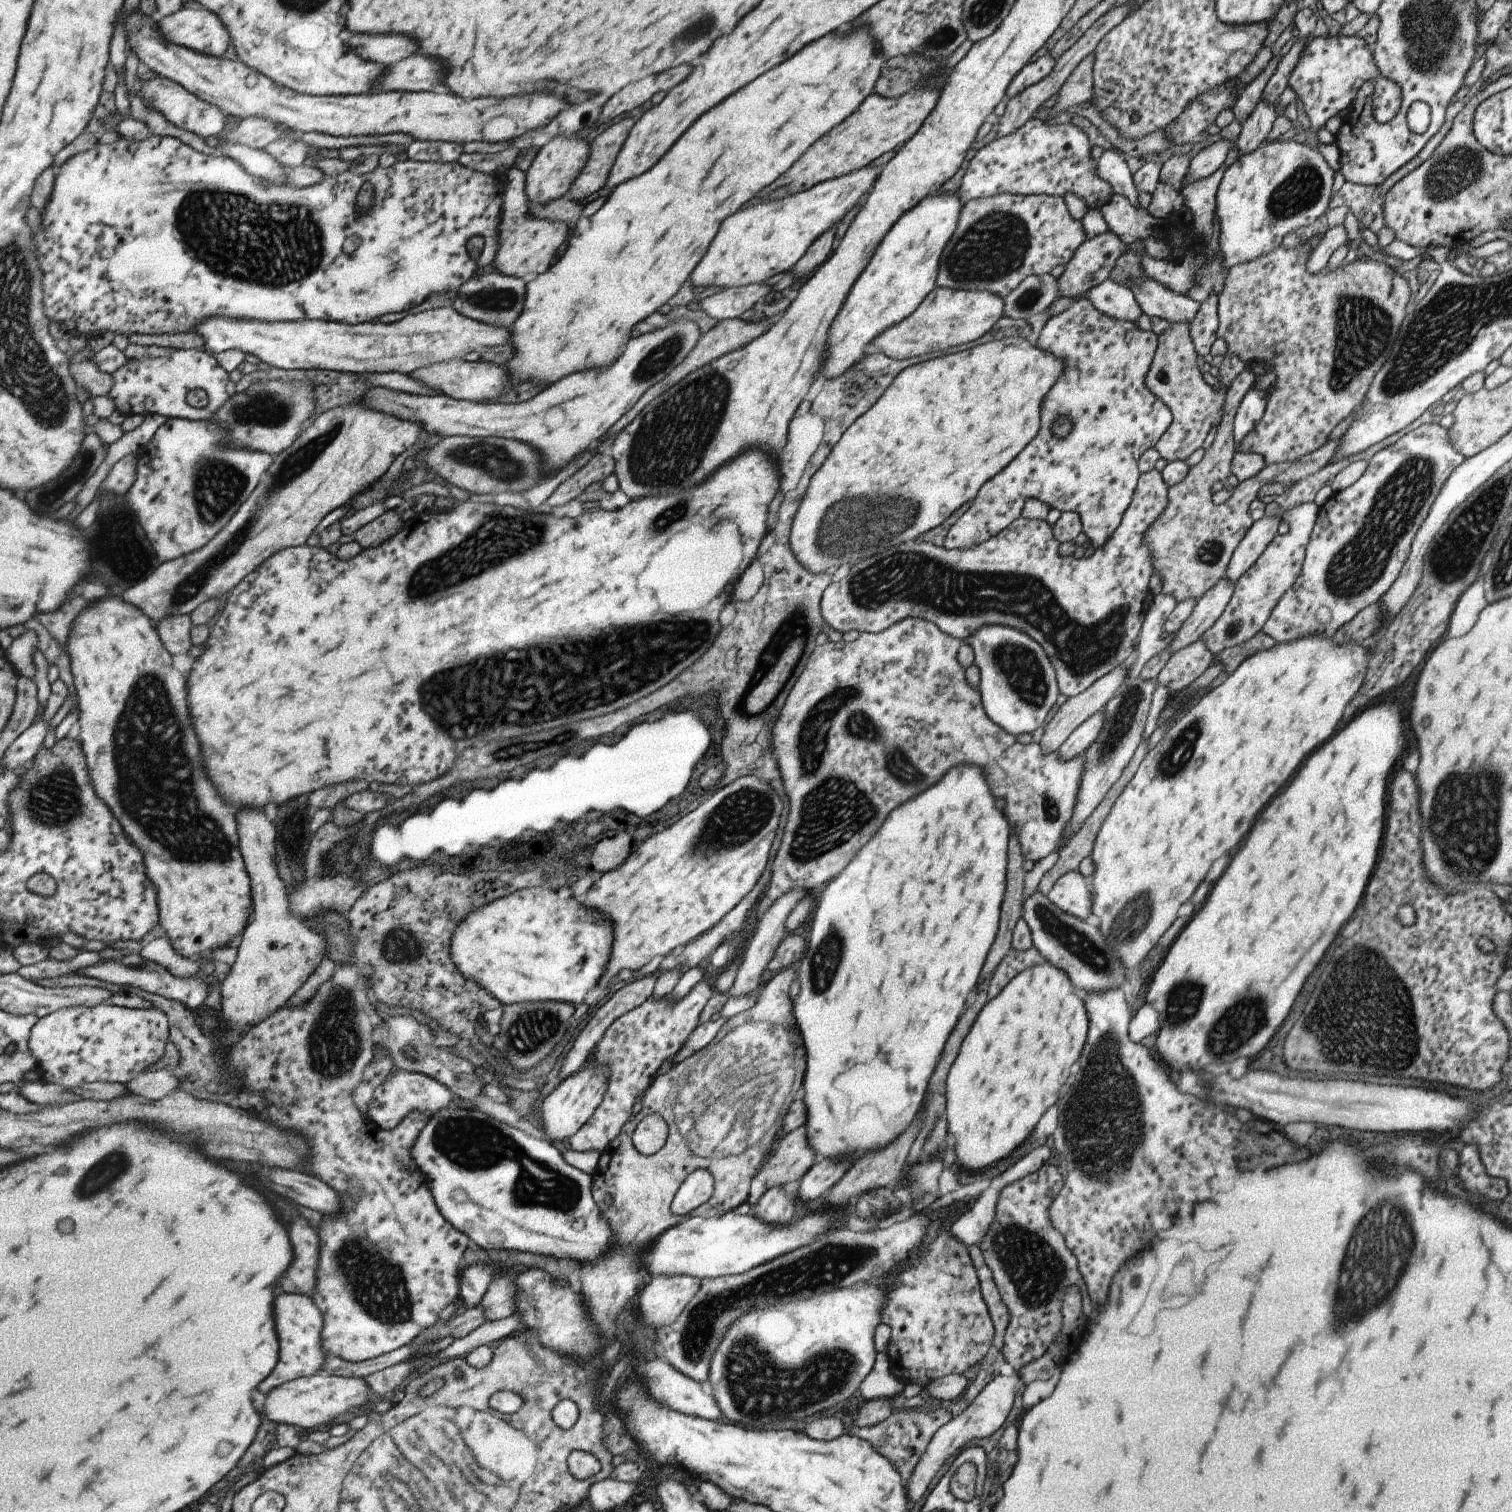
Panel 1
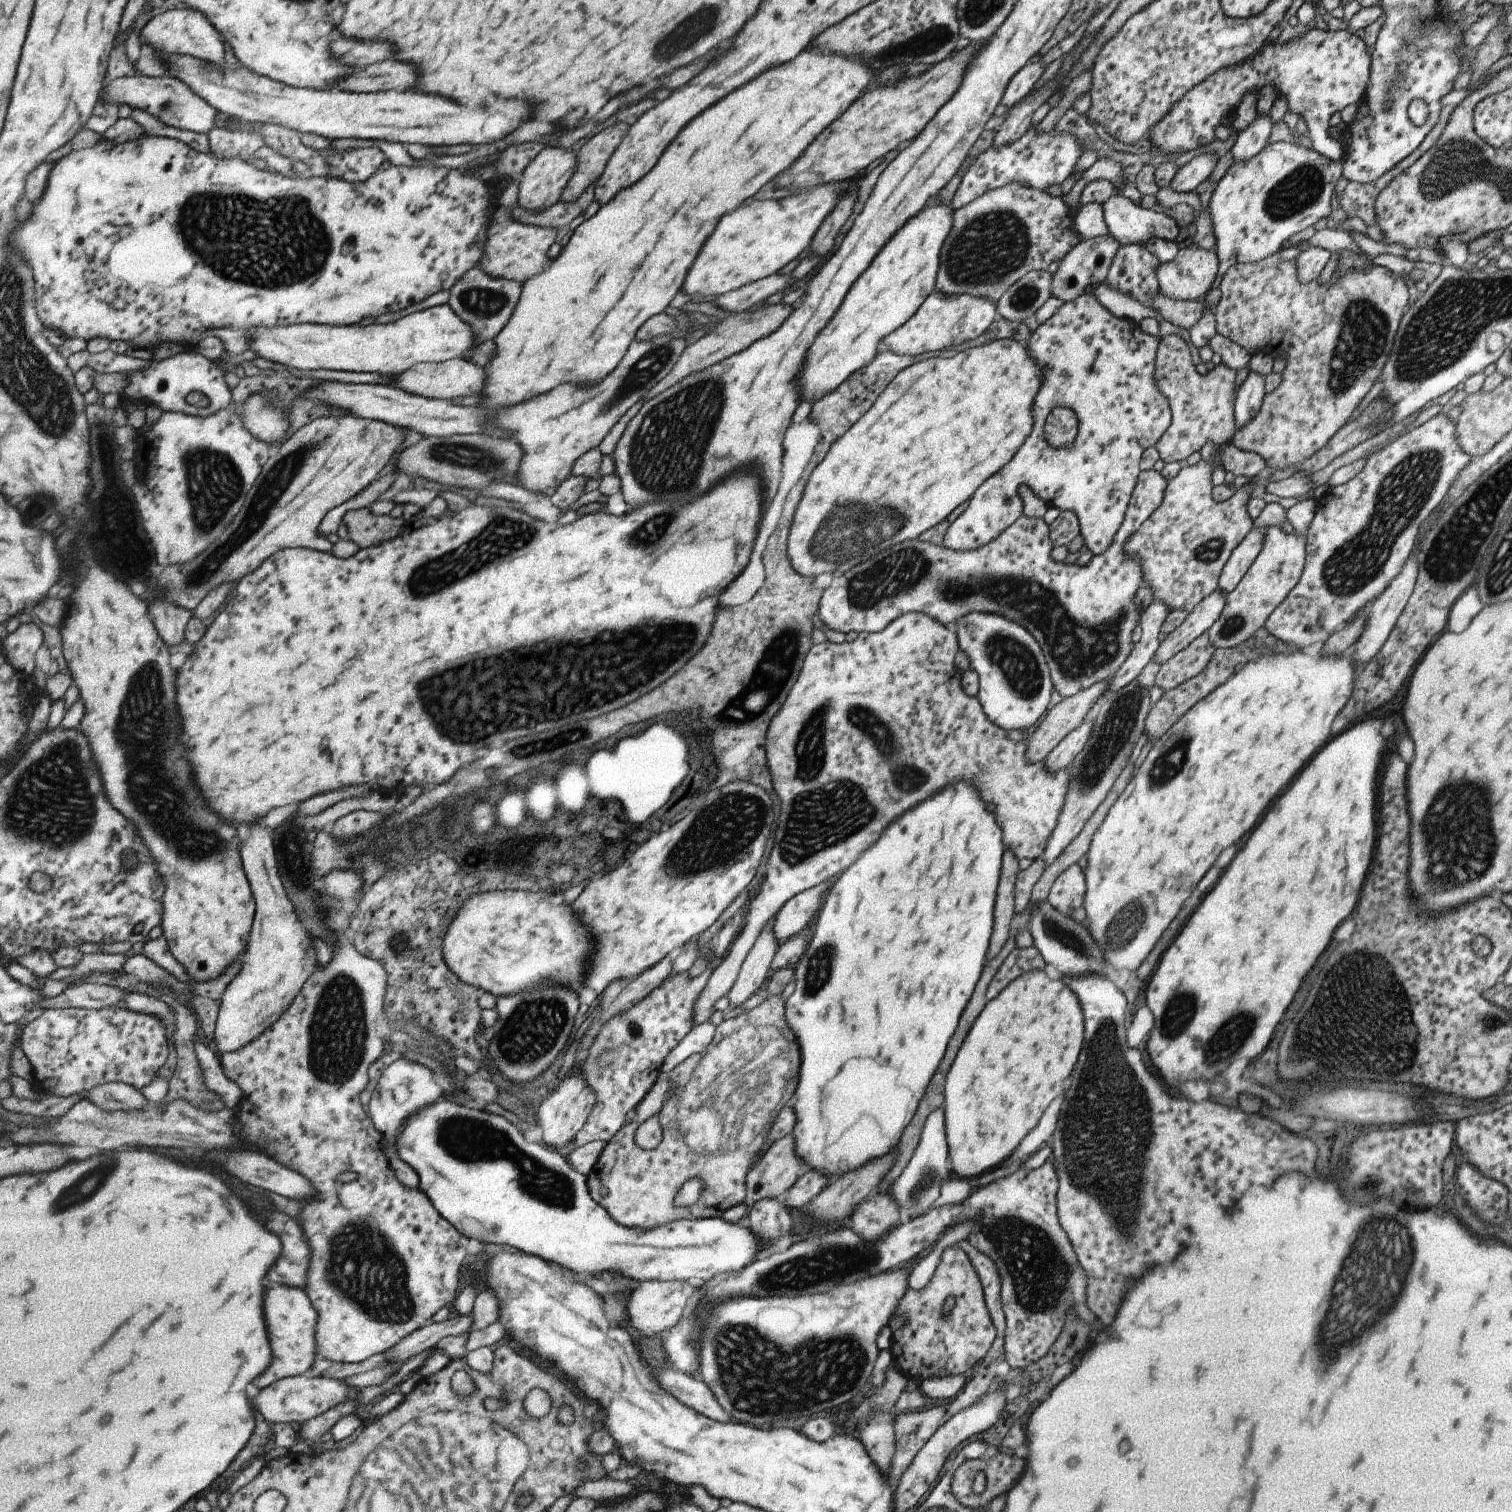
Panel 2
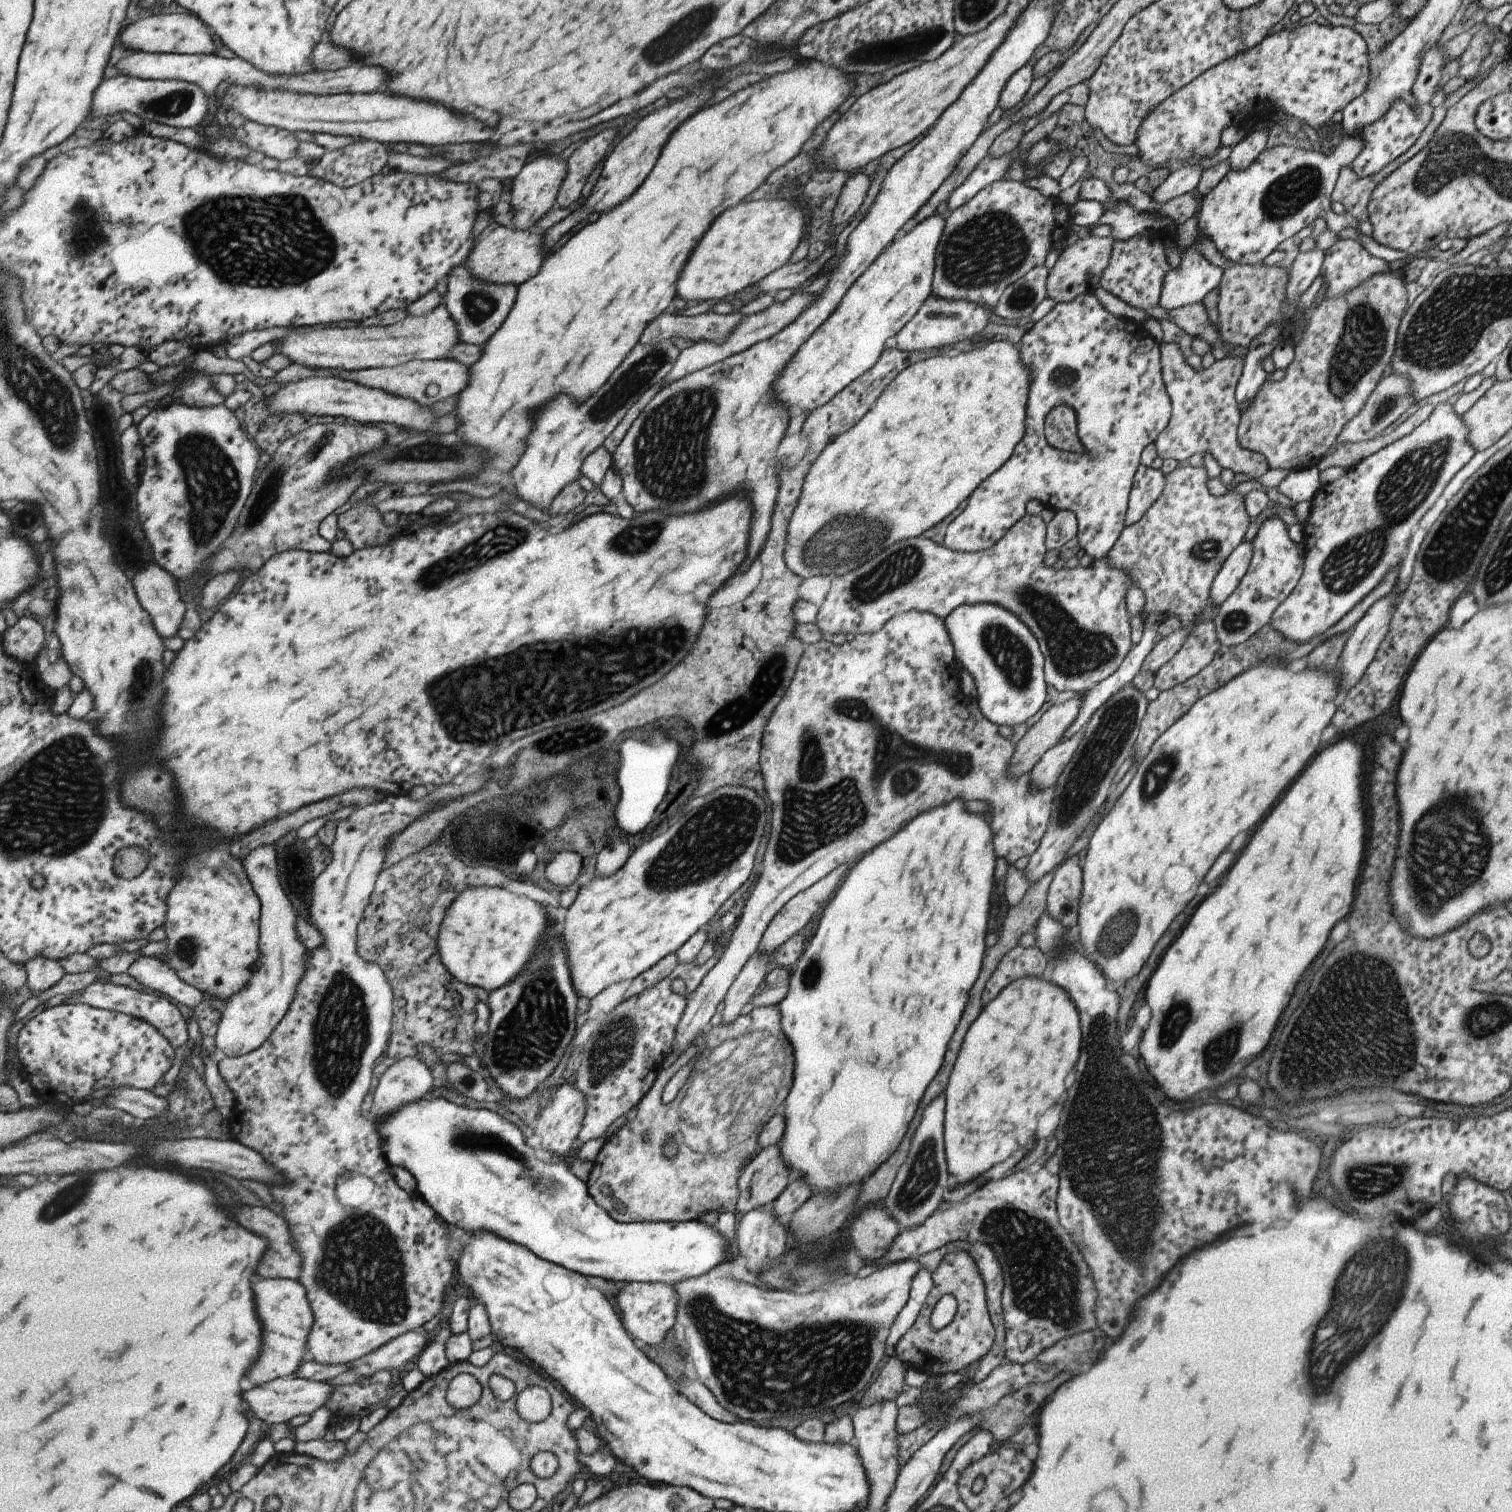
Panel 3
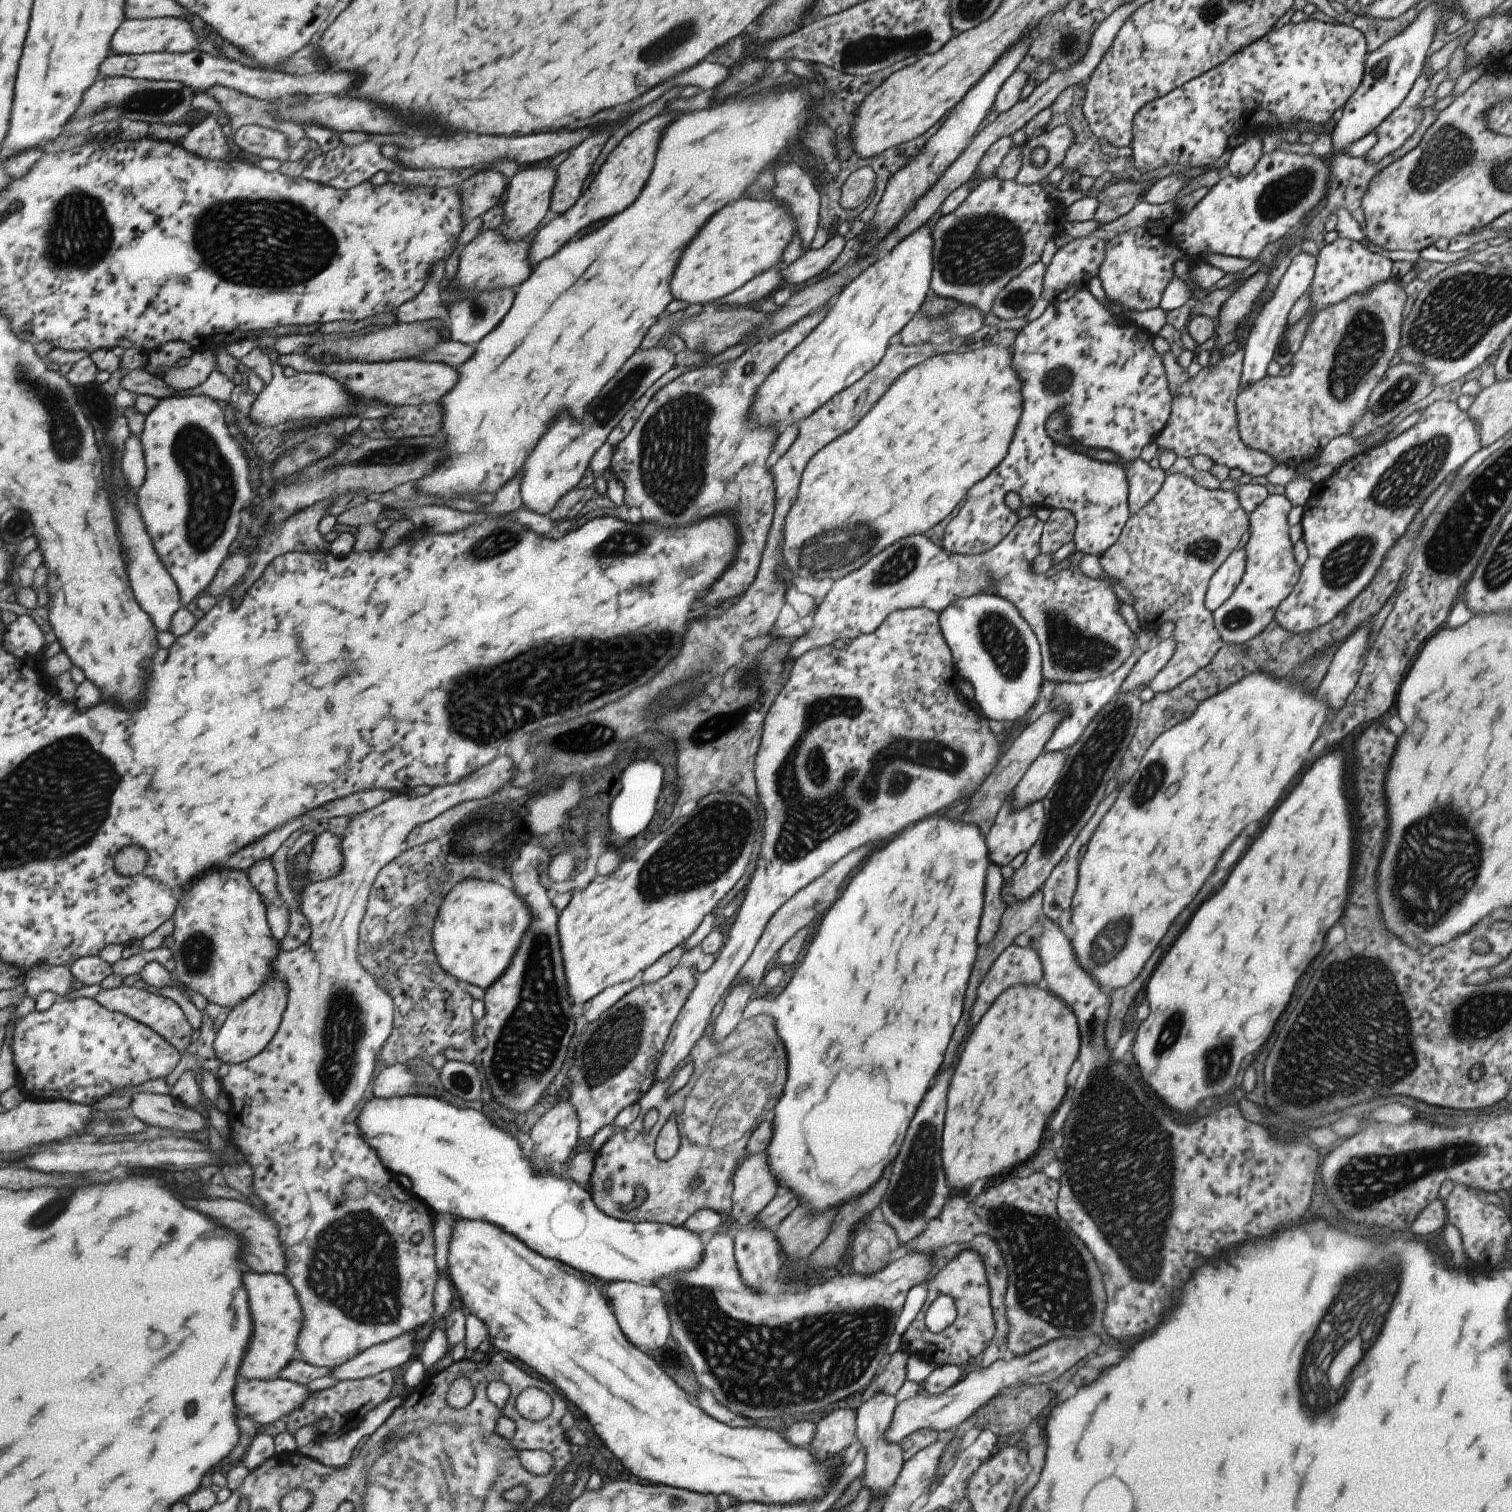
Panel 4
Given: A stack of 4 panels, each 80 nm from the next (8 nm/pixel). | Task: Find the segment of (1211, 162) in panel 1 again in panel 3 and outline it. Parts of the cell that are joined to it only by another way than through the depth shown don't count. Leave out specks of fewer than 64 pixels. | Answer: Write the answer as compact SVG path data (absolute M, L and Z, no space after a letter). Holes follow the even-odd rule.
M1188 163L1179 168L1179 170L1170 172L1155 190L1149 192L1149 195L1155 202L1166 203L1169 199L1193 191L1197 187L1201 173L1204 170L1203 166L1202 163L1197 165Z

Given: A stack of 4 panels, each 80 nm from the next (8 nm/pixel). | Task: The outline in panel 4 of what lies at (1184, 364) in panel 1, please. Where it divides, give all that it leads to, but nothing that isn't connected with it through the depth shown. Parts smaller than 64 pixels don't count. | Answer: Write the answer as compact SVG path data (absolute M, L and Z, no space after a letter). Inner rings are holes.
M1238 347L1235 353L1225 355L1212 367L1201 368L1194 378L1189 379L1169 351L1161 355L1172 399L1167 422L1154 440L1159 450L1172 450L1177 457L1187 458L1203 454L1215 464L1239 469L1252 477L1265 476L1275 468L1276 460L1270 454L1248 447L1238 435L1236 396L1240 388L1242 358L1242 349Z

